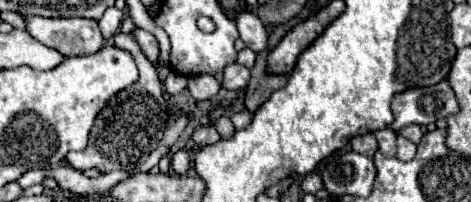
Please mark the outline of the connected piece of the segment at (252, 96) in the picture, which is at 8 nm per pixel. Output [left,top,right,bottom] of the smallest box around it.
[246,50,288,114]

